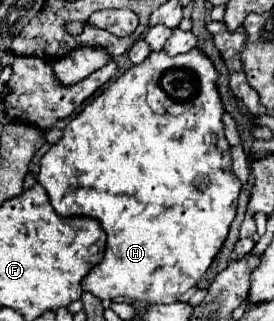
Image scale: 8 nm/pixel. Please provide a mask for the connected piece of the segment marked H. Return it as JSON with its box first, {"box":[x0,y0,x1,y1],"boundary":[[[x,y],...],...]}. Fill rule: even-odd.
{"box":[38,49,242,305],"boundary":[[[192,49],[190,53],[182,53],[182,55],[174,55],[170,57],[166,51],[158,51],[158,53],[150,53],[150,57],[142,63],[142,65],[132,65],[130,69],[124,71],[122,77],[118,77],[114,83],[110,83],[98,97],[94,97],[84,111],[80,111],[64,129],[64,137],[52,145],[48,149],[48,153],[42,157],[40,161],[40,173],[38,173],[38,183],[46,187],[50,203],[54,207],[56,213],[60,213],[62,217],[72,217],[72,215],[84,215],[84,217],[92,217],[98,219],[102,229],[108,235],[108,243],[106,243],[106,253],[102,263],[98,263],[84,279],[82,279],[82,289],[96,295],[98,299],[128,299],[128,301],[140,301],[140,303],[148,303],[148,305],[156,305],[156,303],[174,303],[180,299],[182,293],[186,293],[190,287],[194,287],[206,273],[206,269],[210,267],[210,263],[214,261],[216,253],[220,251],[220,247],[226,241],[230,223],[236,215],[236,205],[238,205],[238,193],[242,189],[240,179],[232,173],[232,155],[230,155],[230,143],[224,137],[224,123],[222,123],[222,115],[224,115],[224,107],[222,107],[222,99],[218,95],[216,89],[216,79],[218,79],[218,71],[214,69],[212,61],[200,51],[200,49]],[[166,73],[176,73],[176,79],[172,81],[172,85],[190,85],[190,101],[200,101],[198,107],[194,109],[186,109],[180,111],[178,115],[172,113],[156,113],[150,105],[148,105],[148,83],[154,79],[154,75],[166,75]]]}

